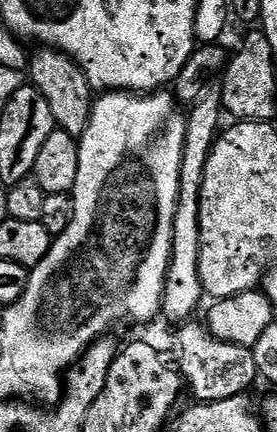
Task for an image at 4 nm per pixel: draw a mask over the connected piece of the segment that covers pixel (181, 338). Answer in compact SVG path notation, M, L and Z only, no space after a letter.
M184 322L179 325L180 333L176 336L176 344L180 347L180 372L184 375L189 390L196 395L195 399L206 404L213 404L226 398L245 395L249 391L248 387L254 382L257 383L258 380L251 348L231 344L228 340L216 340L206 331L203 323L192 323Z

